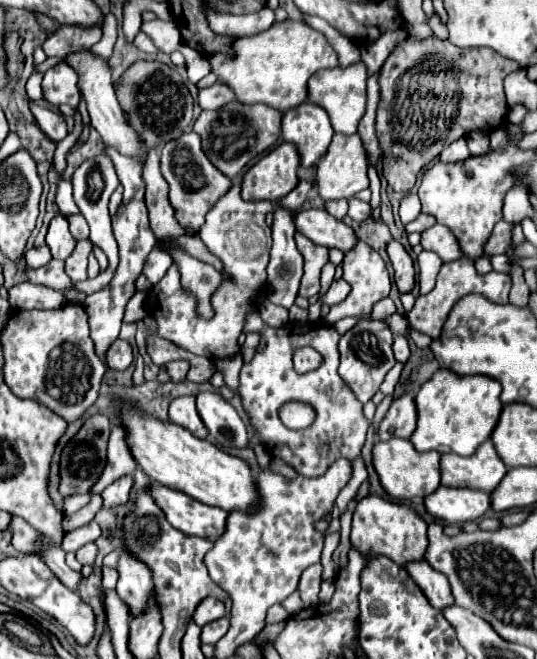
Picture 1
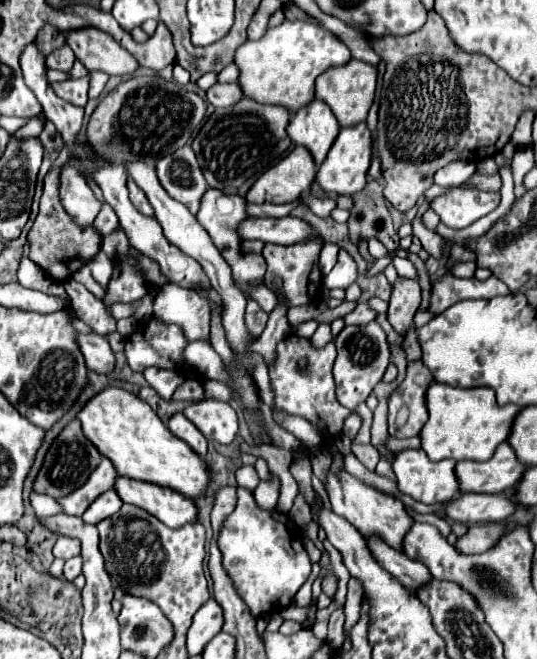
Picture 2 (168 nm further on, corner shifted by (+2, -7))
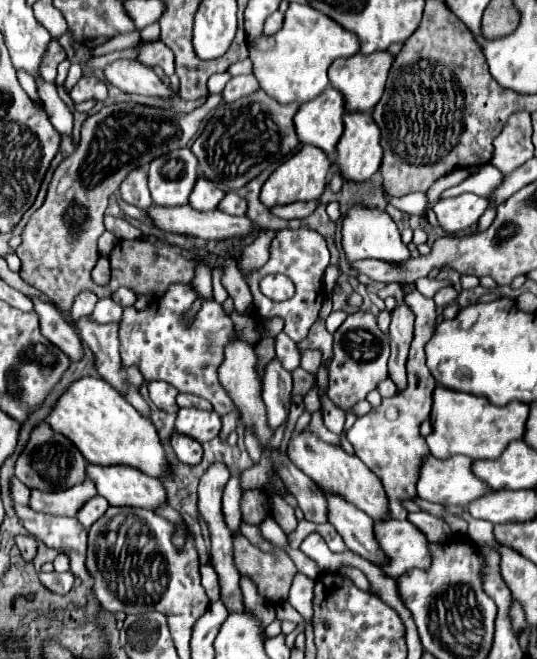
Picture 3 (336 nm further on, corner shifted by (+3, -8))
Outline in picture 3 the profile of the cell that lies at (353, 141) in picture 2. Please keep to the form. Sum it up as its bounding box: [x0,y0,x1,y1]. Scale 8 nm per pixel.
[334,112,382,182]

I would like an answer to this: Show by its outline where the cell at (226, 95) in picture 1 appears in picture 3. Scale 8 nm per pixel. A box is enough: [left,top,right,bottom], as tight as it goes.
[222,74,256,102]

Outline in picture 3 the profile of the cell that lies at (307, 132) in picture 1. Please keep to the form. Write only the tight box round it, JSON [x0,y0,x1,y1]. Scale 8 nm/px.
[294,88,344,156]

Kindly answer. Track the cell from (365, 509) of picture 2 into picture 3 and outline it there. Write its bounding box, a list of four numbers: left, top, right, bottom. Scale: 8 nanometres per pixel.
[288,430,390,522]

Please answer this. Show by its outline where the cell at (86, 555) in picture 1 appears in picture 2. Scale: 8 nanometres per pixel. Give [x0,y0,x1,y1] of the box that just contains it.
[63,557,81,581]

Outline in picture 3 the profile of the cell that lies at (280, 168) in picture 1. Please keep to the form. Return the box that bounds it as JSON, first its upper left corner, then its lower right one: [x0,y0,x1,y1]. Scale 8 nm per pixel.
[260,146,330,208]

